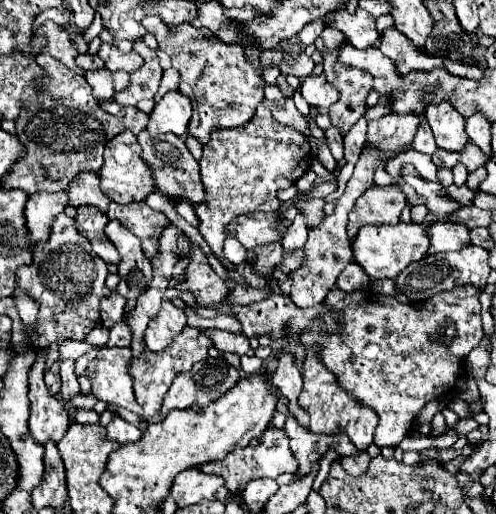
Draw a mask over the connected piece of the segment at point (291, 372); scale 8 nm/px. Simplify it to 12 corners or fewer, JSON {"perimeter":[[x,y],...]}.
{"perimeter":[[280,353],[272,383],[302,427],[308,415],[298,405],[302,375],[292,353]]}

